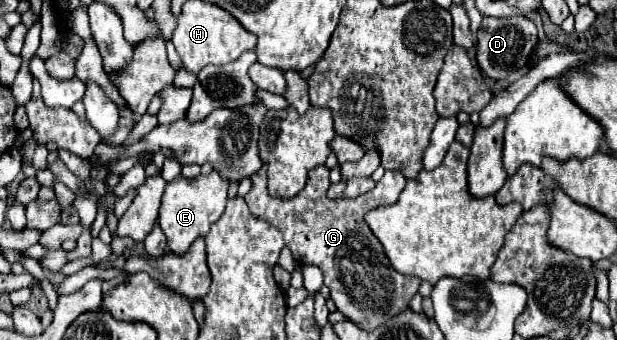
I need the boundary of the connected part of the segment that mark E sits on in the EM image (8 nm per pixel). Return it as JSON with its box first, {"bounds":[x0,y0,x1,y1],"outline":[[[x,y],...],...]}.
{"bounds":[159,173,229,255],"outline":[[[219,173],[199,175],[197,179],[177,177],[167,183],[163,203],[159,209],[159,227],[167,237],[167,249],[175,255],[183,255],[197,237],[207,235],[209,227],[223,215],[227,203],[227,187],[229,183],[219,177]]]}

